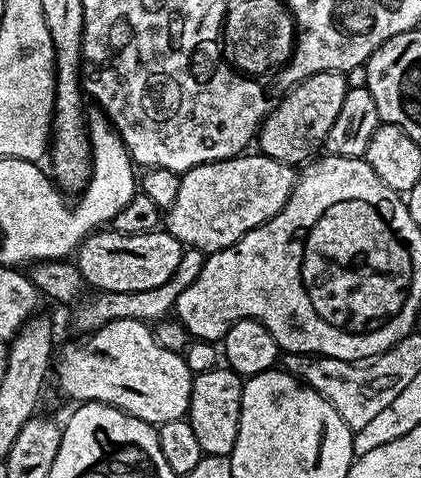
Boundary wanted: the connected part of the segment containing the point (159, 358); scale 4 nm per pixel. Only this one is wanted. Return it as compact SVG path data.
M117 318L86 339L84 345L71 345L60 357L58 354L53 369L54 376L59 376L60 391L72 397L72 402L100 401L156 427L186 418L193 374L176 350L159 345L144 322Z

